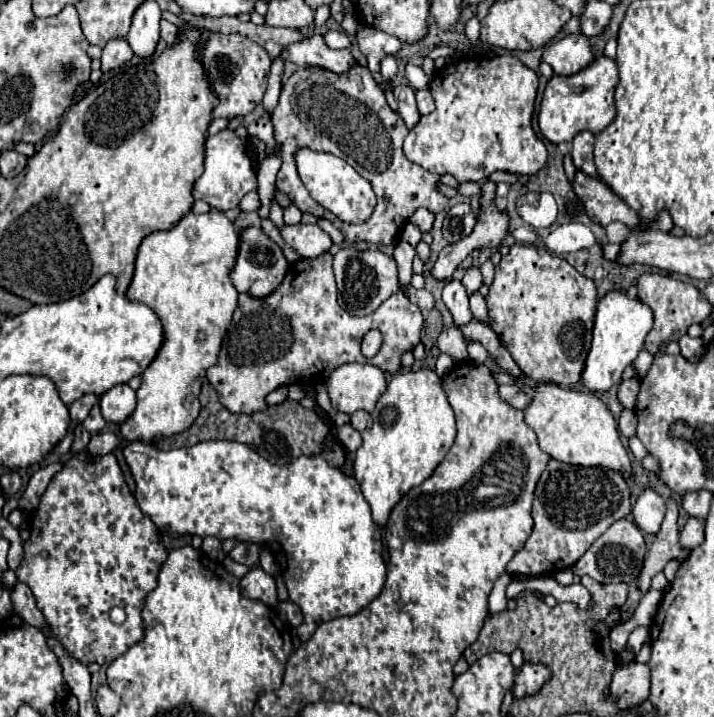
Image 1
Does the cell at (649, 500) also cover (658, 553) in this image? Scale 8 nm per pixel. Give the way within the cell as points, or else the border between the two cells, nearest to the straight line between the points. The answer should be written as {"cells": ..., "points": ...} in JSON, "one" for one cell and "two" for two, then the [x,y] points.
{"cells":"two","points":[[655,534],[659,532],[659,529],[661,528],[663,521],[665,520],[665,515],[667,512],[666,500]]}

